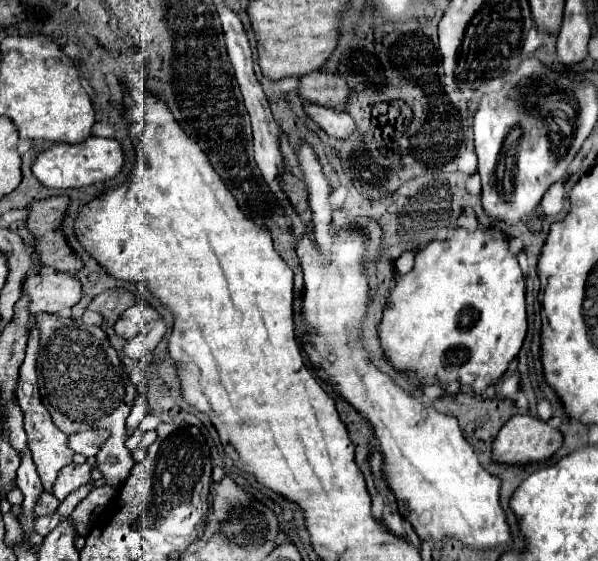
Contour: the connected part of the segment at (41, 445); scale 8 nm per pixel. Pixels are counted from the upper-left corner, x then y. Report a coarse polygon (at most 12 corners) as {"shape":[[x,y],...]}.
{"shape":[[33,323],[17,399],[37,473],[51,491],[73,463],[67,435],[39,395],[41,331]]}

